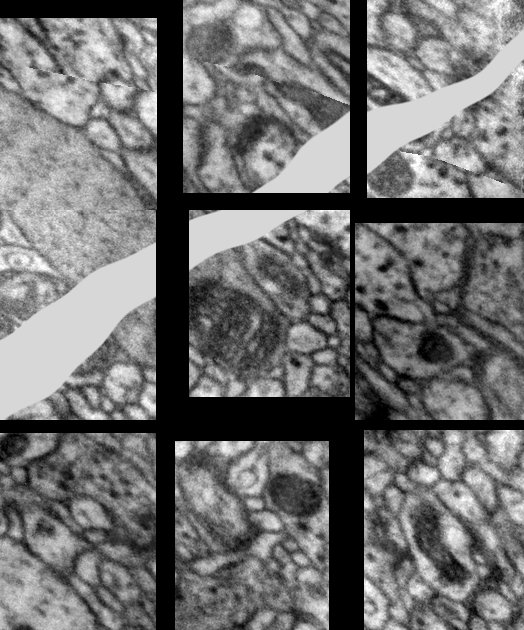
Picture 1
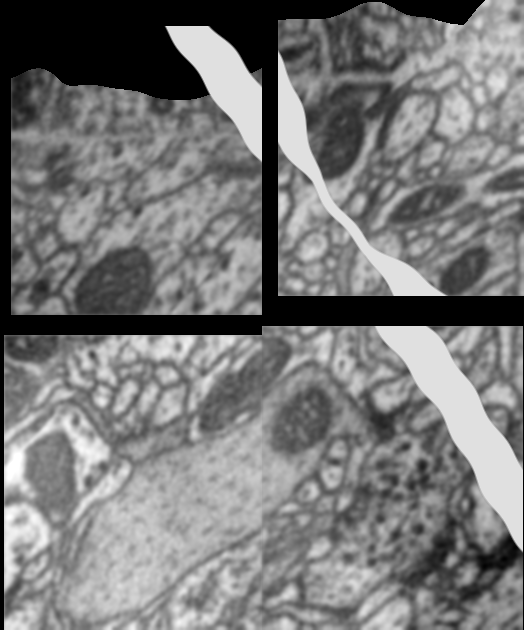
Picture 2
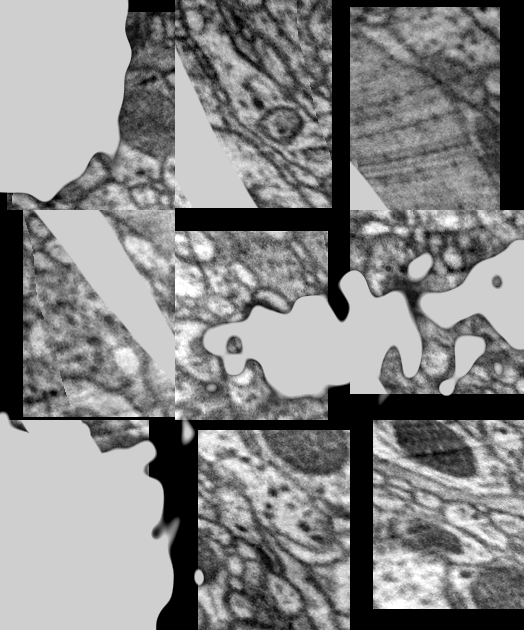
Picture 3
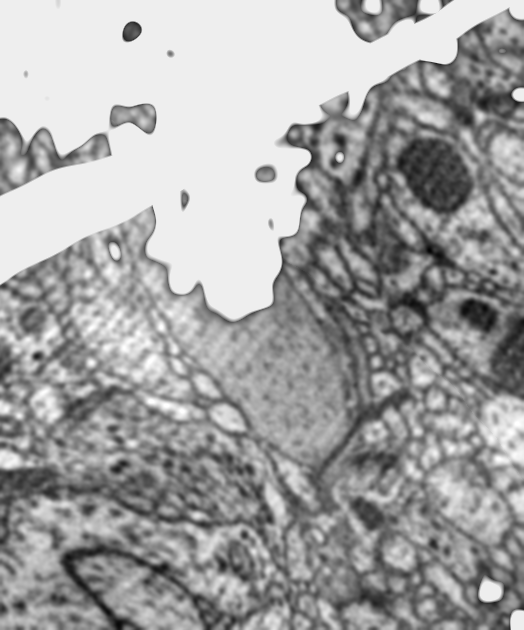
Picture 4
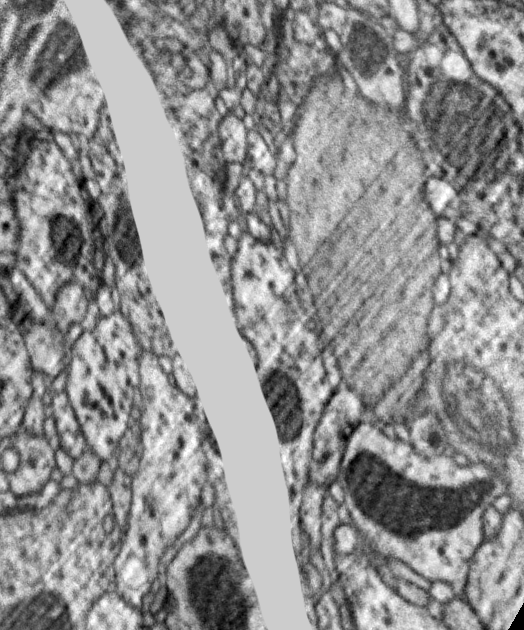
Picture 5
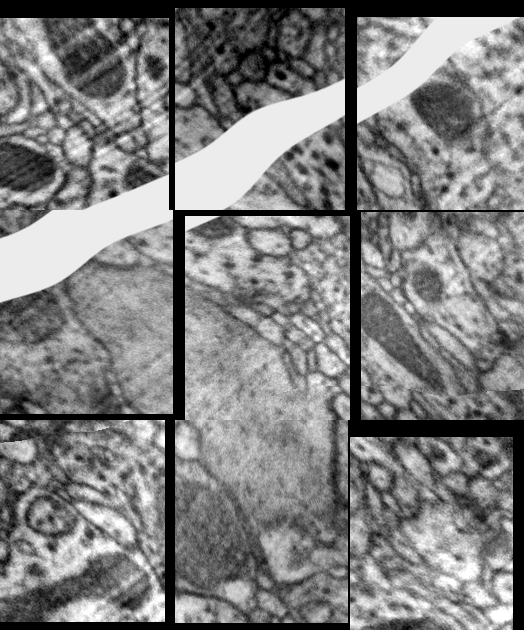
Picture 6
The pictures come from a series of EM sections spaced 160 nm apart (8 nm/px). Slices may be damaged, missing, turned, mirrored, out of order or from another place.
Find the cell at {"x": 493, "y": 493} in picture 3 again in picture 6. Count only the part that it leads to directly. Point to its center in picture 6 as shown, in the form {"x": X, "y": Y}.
{"x": 294, "y": 34}

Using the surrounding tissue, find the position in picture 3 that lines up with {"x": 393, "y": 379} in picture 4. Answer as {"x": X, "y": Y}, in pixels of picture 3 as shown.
{"x": 256, "y": 602}

